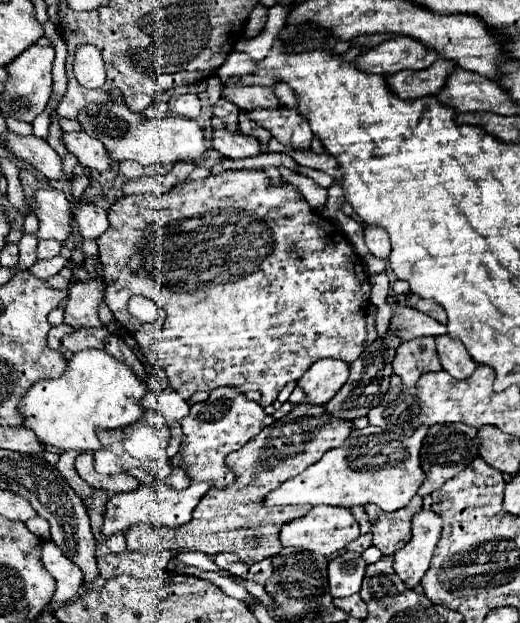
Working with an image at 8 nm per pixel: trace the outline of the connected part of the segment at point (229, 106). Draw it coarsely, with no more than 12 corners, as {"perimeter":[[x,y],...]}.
{"perimeter":[[228,100],[214,104],[214,116],[224,120],[226,130],[238,130],[236,104]]}

